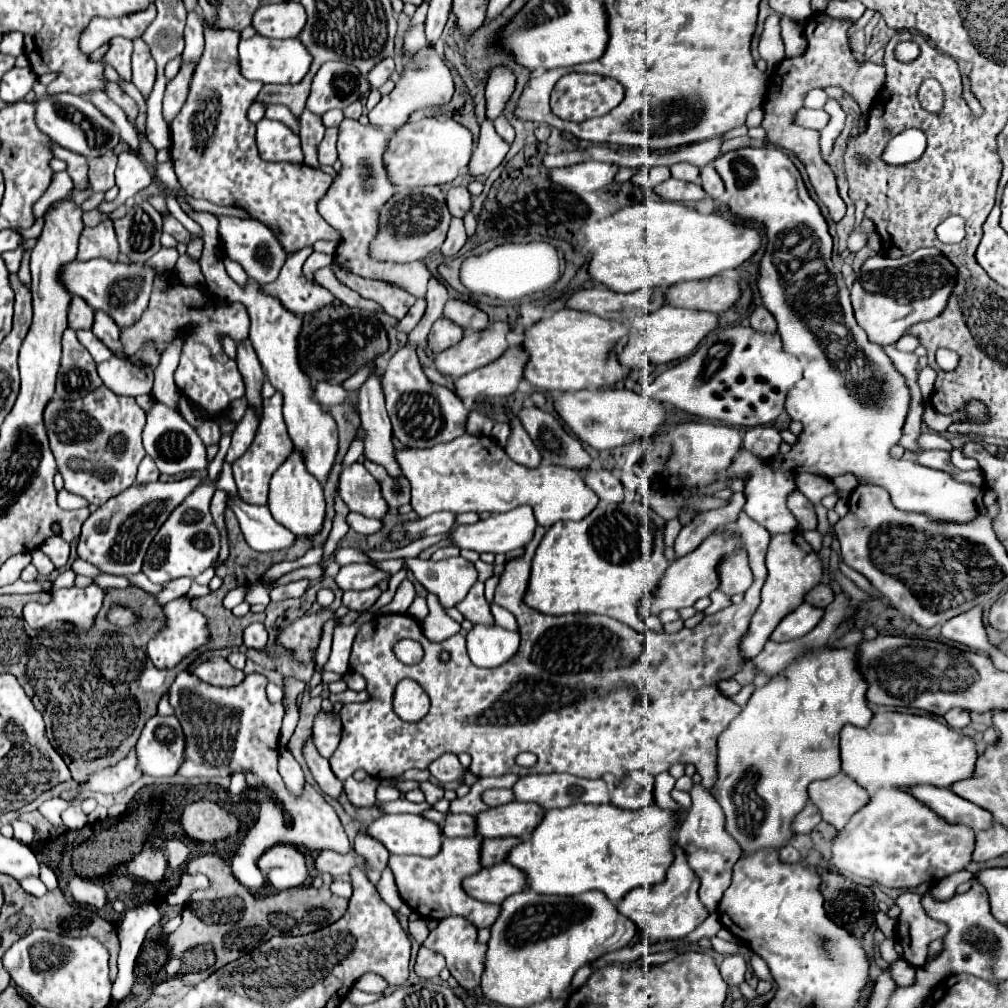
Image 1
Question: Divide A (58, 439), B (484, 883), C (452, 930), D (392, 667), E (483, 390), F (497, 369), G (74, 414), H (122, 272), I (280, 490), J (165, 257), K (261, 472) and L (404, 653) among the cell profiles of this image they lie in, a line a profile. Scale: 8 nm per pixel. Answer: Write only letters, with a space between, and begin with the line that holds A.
A G
B
C
D
E F
H
I
J
K
L

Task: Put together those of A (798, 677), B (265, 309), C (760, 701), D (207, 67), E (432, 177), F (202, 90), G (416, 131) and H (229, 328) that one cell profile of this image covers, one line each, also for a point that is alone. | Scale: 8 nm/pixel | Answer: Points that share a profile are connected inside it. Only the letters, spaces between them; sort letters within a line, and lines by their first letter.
A C
B
D F
E G
H

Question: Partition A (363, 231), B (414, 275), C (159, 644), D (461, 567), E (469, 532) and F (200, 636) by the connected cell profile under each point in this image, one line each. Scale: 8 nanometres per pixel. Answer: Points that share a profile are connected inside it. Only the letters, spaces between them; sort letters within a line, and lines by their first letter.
A B
C F
D
E

